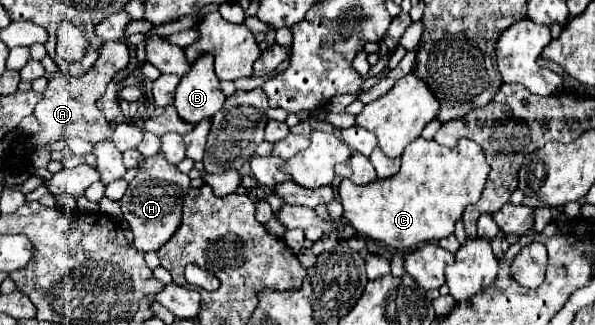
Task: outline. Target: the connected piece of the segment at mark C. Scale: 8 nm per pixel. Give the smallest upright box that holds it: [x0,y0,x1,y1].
[338,138,490,250]

